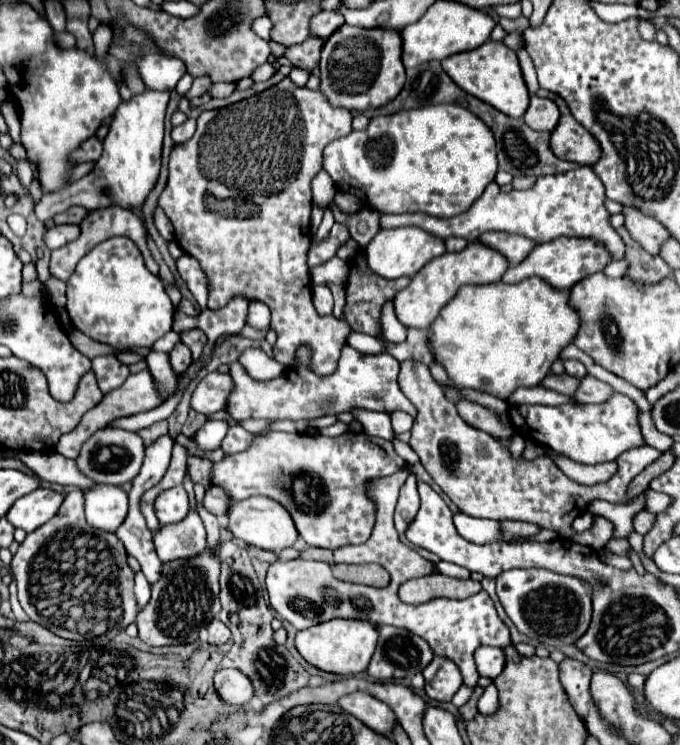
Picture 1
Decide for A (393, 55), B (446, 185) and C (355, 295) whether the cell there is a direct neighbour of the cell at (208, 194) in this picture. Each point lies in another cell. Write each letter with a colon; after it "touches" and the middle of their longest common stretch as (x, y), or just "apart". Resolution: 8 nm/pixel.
A: touches (331, 103)
B: touches (326, 145)
C: touches (347, 323)

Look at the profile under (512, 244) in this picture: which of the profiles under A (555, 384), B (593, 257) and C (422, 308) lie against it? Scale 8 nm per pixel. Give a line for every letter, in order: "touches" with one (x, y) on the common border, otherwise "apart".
A: apart
B: touches (524, 258)
C: touches (495, 249)

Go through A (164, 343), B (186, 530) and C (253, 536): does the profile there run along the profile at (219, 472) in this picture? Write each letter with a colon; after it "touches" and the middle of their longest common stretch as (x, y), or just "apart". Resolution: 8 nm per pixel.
A: apart
B: apart
C: touches (279, 504)

